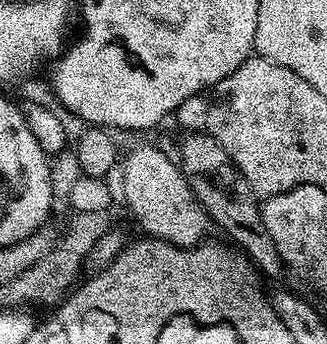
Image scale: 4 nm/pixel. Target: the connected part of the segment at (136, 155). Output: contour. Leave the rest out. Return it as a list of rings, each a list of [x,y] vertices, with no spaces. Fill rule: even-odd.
[[[149,143],[135,148],[126,159],[124,156],[119,176],[126,194],[124,206],[141,222],[146,236],[164,239],[174,247],[186,249],[198,246],[206,238],[205,230],[211,227],[210,220],[193,198],[180,166],[174,160],[172,163],[159,148]]]

